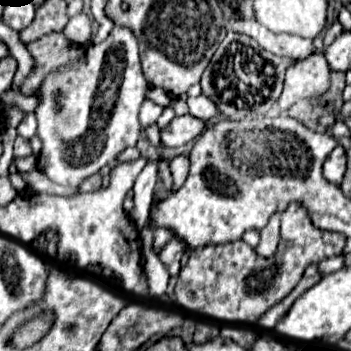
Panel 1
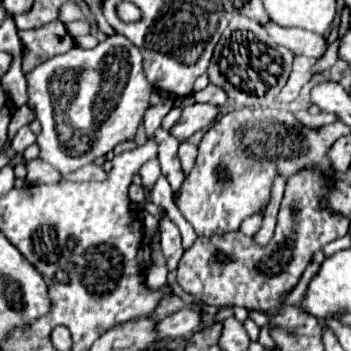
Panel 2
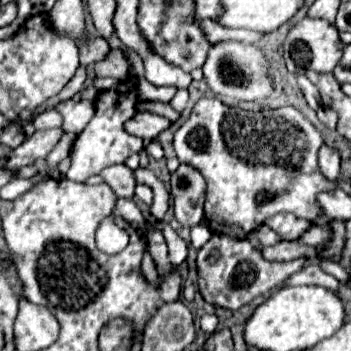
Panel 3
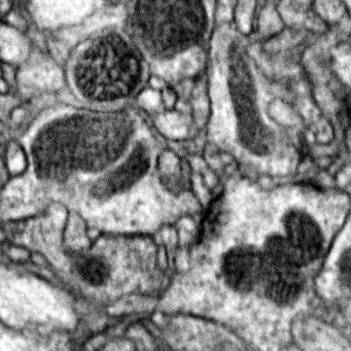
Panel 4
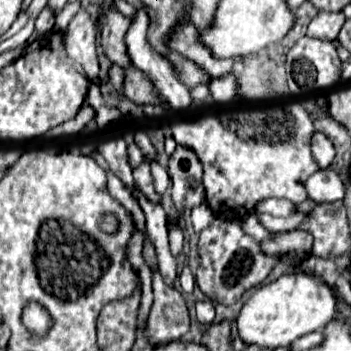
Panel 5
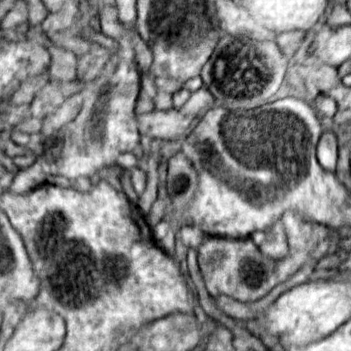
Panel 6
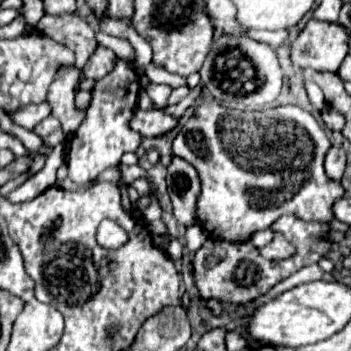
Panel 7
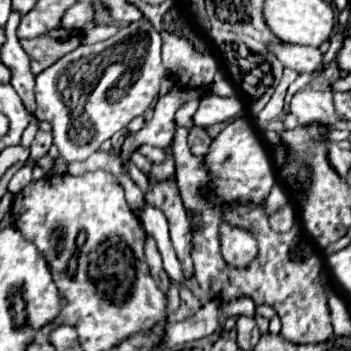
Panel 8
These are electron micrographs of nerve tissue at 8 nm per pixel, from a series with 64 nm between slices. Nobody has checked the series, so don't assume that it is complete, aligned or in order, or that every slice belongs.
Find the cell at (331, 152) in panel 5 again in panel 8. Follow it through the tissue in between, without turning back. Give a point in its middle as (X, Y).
(342, 156)

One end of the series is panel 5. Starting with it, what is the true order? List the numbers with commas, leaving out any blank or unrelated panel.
5, 3, 7, 6, 4, 1, 2, 8

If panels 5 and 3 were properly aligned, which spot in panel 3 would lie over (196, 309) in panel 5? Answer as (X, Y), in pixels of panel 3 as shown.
(198, 319)

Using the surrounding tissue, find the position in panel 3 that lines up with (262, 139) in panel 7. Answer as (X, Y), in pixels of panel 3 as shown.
(262, 137)

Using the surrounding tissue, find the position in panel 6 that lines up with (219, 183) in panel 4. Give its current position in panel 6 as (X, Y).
(129, 187)

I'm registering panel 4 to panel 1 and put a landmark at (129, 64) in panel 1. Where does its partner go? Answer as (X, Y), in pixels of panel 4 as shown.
(219, 58)

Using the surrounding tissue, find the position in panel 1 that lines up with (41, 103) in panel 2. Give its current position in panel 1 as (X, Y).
(37, 117)

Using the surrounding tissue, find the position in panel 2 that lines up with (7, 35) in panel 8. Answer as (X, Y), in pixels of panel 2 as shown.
(4, 25)

